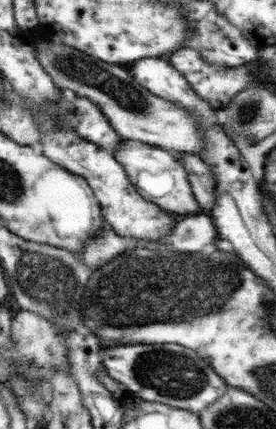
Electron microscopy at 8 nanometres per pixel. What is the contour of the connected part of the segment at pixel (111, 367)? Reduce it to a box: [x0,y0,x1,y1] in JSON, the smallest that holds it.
[101,343,231,413]

